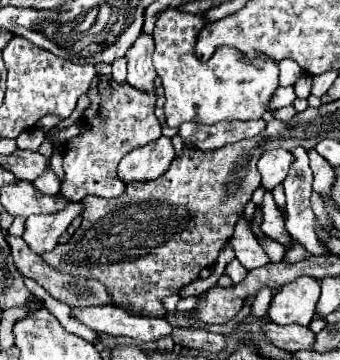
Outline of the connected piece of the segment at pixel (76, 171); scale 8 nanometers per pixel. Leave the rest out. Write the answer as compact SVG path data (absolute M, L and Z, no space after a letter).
M97 74L85 96L91 104L83 110L81 134L71 138L63 152L65 178L61 182L61 196L71 202L79 202L87 194L103 198L121 196L127 184L117 180L117 164L131 150L161 136L161 124L153 114L157 98L153 92L137 92L129 82L117 84L111 74Z

